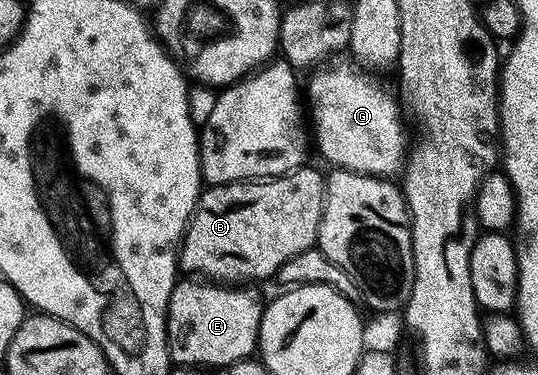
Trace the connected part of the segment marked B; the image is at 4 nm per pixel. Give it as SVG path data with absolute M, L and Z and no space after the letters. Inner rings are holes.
M301 167L283 177L231 181L228 185L208 185L200 194L196 210L178 249L178 265L188 275L203 275L216 283L252 283L255 277L269 277L294 255L313 248L318 223L324 210L326 177L316 169Z

